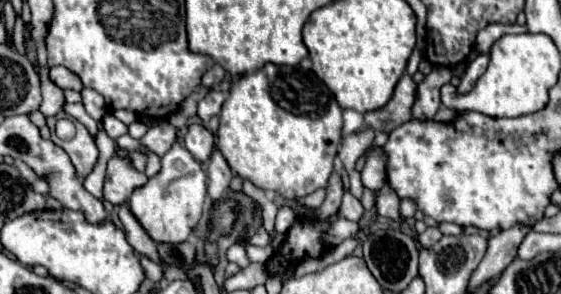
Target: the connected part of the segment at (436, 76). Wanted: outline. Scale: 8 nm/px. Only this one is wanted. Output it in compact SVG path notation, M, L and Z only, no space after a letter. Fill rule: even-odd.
M435 67L421 83L417 83L415 103L413 103L413 117L415 119L433 119L437 109L441 107L439 89L451 81L451 71L447 67Z

